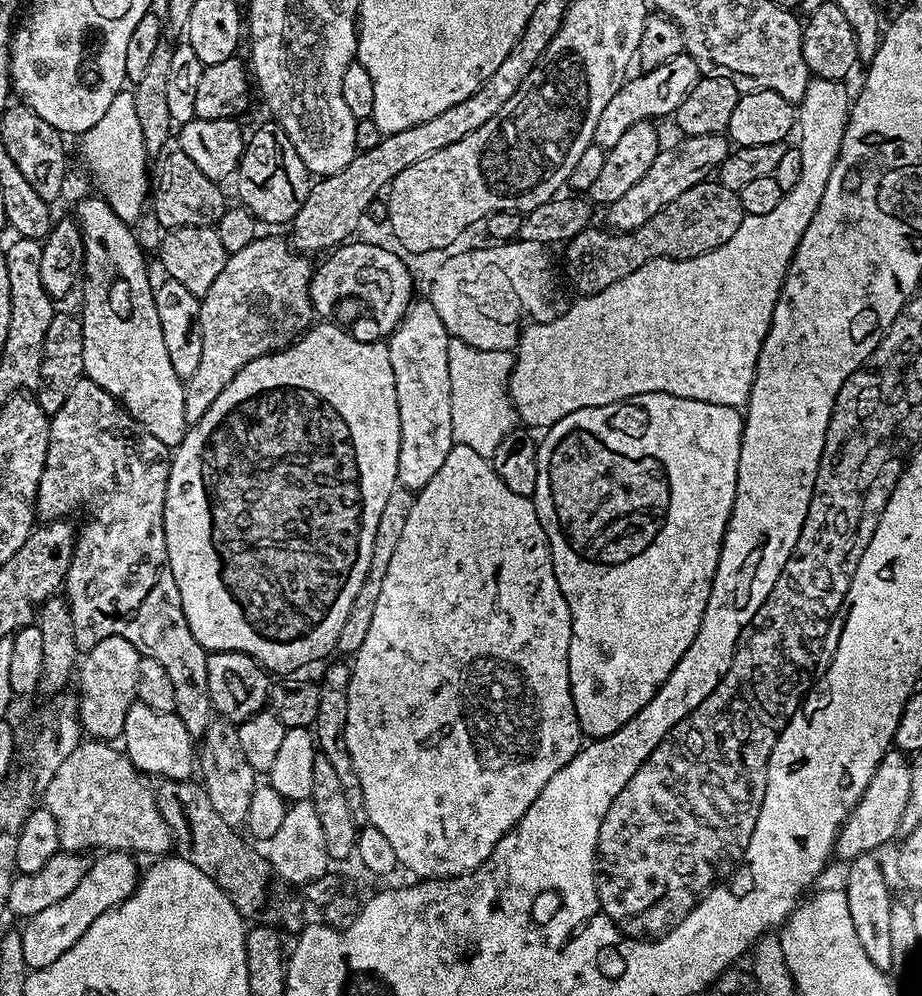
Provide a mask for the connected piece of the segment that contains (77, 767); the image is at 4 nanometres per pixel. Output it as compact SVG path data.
M95 738L85 739L74 750L74 754L70 754L70 758L66 758L66 762L62 762L62 766L58 766L58 774L54 774L54 778L50 778L50 782L44 788L42 793L42 804L50 810L50 814L54 814L54 822L58 822L58 838L60 839L61 849L65 852L78 852L81 854L91 853L91 848L100 848L96 850L107 850L110 852L131 852L133 854L141 854L145 852L146 855L152 856L148 858L160 858L165 854L171 853L174 848L174 841L172 839L172 831L166 821L164 821L163 814L158 810L156 805L156 793L150 787L149 781L134 767L130 762L130 758L124 755L119 747L113 746L111 743L97 740Z

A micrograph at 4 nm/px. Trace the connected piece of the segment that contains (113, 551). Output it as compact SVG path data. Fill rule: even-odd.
M81 378L74 390L70 390L62 410L50 418L46 466L38 482L36 514L44 522L63 520L71 517L71 512L88 515L88 524L75 533L76 544L72 548L72 561L62 589L70 606L77 648L87 650L106 638L117 636L126 638L141 656L149 656L154 662L166 666L166 674L170 674L170 682L174 682L175 714L182 718L192 737L199 738L214 718L210 685L206 682L208 652L198 638L194 638L186 622L182 594L178 582L174 582L174 570L170 570L164 507L171 469L172 452L168 447L158 442L158 438L143 428L120 401L102 390L102 386Z

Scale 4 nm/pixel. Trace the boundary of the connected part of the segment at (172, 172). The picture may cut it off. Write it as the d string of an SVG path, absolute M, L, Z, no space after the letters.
M179 139L168 140L158 150L158 154L150 164L150 211L156 215L161 229L171 230L173 228L210 228L222 218L226 207L224 192L217 181L206 178L198 166L194 166L193 160L182 150Z

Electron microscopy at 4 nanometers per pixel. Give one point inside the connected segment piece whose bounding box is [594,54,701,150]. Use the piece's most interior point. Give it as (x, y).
(659, 92)

